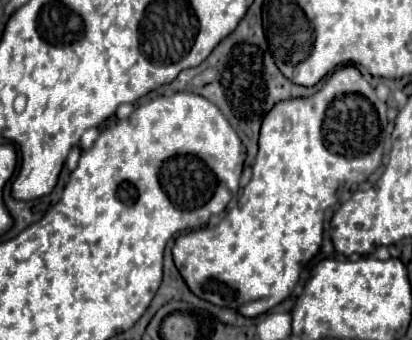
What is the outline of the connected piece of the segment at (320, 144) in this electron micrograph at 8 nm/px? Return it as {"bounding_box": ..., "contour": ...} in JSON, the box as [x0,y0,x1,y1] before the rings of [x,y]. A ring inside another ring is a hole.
{"bounding_box":[172,65,382,317],"contour":[[[344,65],[312,97],[286,99],[268,111],[260,127],[260,149],[252,165],[252,179],[244,187],[238,203],[216,227],[184,233],[172,247],[174,263],[194,295],[218,307],[236,309],[244,317],[256,317],[292,293],[302,267],[322,245],[324,209],[338,203],[338,193],[354,171],[358,173],[358,183],[362,183],[382,165],[382,127],[376,107],[364,91],[372,91],[370,83],[354,65]]]}

